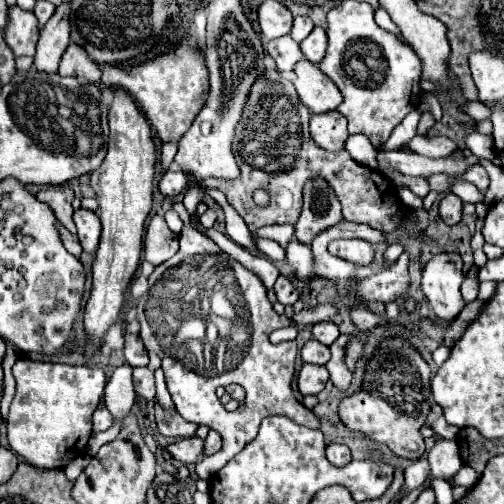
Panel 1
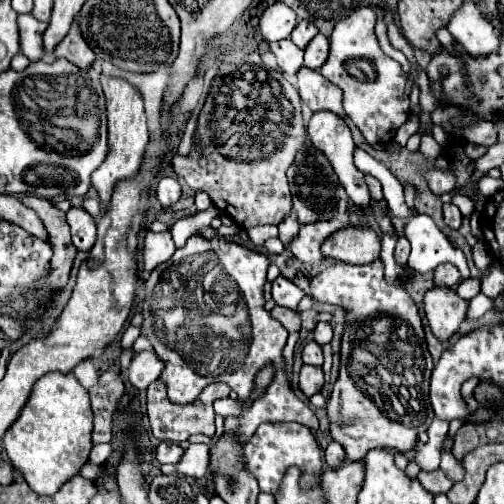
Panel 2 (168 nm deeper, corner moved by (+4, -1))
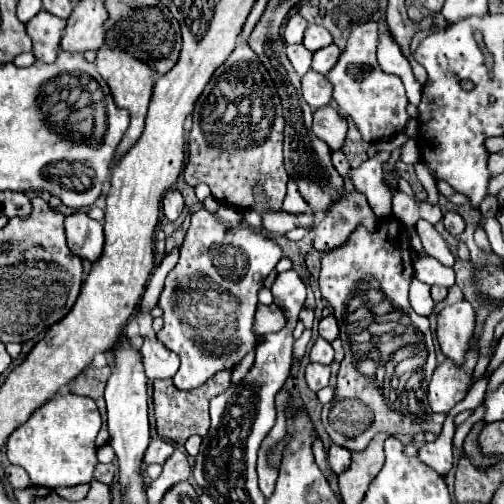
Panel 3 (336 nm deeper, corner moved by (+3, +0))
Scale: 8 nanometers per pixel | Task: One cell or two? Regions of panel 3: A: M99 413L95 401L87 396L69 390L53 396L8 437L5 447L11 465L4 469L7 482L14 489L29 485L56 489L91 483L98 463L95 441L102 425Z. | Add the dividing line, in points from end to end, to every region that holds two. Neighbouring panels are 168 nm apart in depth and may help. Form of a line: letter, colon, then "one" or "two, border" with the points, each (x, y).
A: two, border (11, 465), (19, 465), (28, 475), (31, 484)

